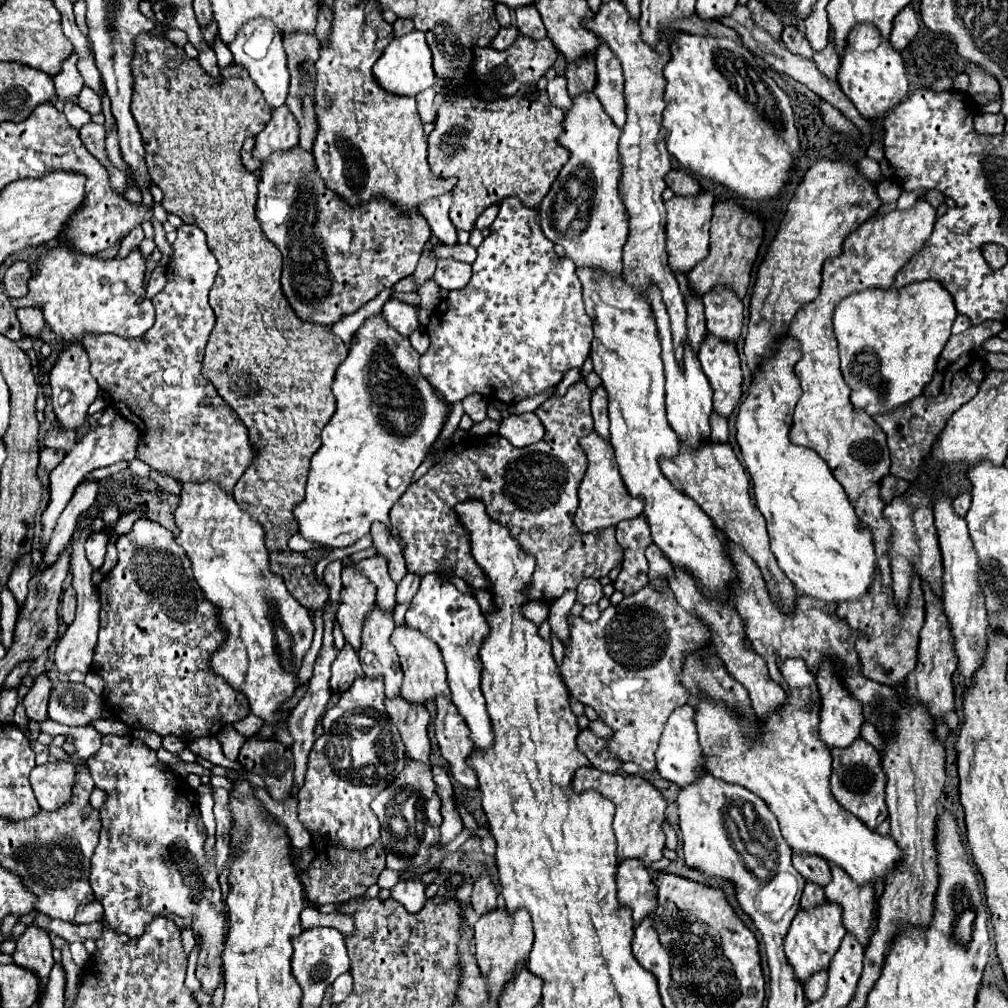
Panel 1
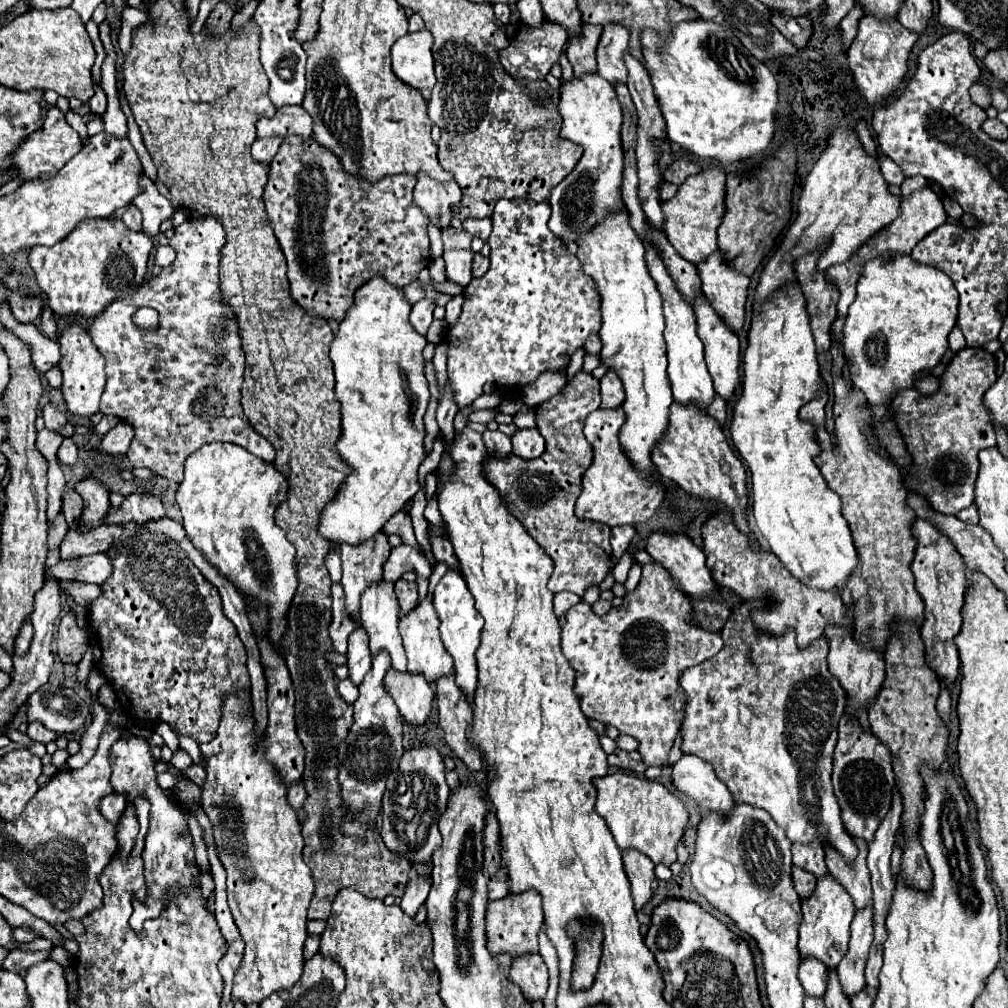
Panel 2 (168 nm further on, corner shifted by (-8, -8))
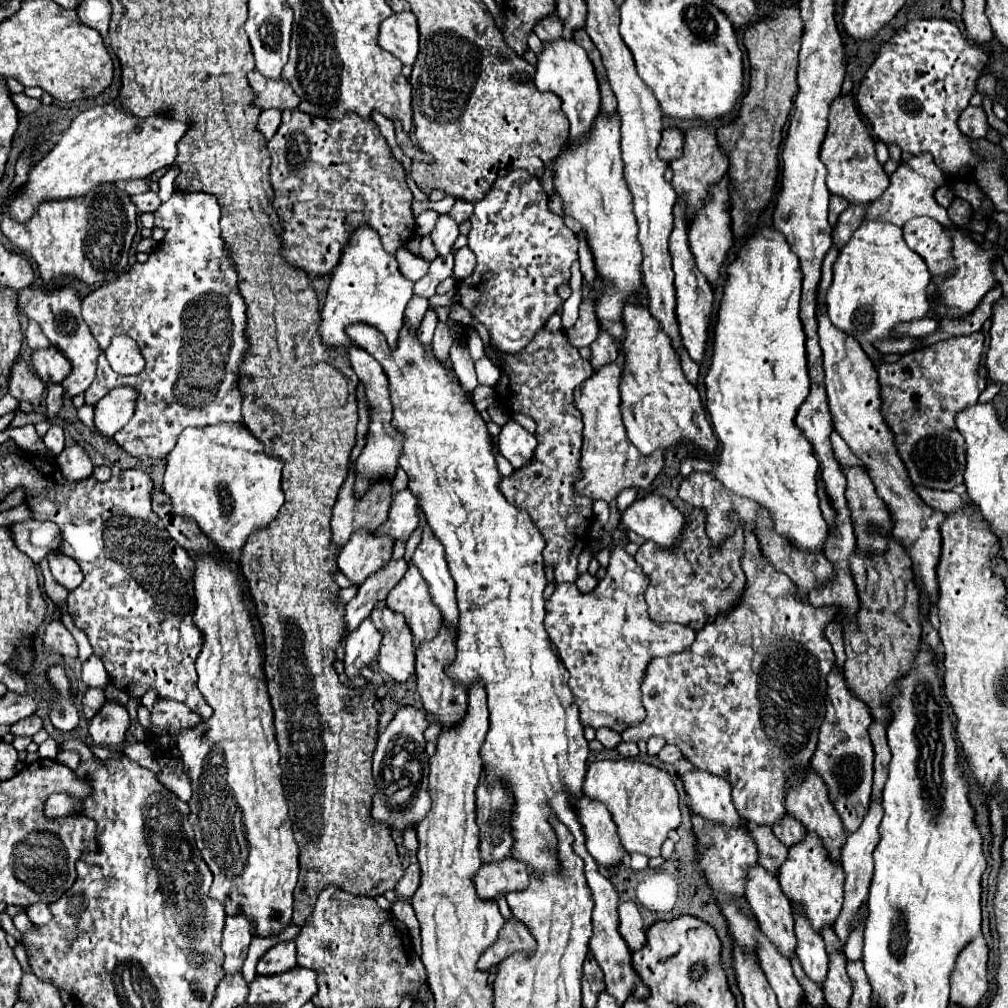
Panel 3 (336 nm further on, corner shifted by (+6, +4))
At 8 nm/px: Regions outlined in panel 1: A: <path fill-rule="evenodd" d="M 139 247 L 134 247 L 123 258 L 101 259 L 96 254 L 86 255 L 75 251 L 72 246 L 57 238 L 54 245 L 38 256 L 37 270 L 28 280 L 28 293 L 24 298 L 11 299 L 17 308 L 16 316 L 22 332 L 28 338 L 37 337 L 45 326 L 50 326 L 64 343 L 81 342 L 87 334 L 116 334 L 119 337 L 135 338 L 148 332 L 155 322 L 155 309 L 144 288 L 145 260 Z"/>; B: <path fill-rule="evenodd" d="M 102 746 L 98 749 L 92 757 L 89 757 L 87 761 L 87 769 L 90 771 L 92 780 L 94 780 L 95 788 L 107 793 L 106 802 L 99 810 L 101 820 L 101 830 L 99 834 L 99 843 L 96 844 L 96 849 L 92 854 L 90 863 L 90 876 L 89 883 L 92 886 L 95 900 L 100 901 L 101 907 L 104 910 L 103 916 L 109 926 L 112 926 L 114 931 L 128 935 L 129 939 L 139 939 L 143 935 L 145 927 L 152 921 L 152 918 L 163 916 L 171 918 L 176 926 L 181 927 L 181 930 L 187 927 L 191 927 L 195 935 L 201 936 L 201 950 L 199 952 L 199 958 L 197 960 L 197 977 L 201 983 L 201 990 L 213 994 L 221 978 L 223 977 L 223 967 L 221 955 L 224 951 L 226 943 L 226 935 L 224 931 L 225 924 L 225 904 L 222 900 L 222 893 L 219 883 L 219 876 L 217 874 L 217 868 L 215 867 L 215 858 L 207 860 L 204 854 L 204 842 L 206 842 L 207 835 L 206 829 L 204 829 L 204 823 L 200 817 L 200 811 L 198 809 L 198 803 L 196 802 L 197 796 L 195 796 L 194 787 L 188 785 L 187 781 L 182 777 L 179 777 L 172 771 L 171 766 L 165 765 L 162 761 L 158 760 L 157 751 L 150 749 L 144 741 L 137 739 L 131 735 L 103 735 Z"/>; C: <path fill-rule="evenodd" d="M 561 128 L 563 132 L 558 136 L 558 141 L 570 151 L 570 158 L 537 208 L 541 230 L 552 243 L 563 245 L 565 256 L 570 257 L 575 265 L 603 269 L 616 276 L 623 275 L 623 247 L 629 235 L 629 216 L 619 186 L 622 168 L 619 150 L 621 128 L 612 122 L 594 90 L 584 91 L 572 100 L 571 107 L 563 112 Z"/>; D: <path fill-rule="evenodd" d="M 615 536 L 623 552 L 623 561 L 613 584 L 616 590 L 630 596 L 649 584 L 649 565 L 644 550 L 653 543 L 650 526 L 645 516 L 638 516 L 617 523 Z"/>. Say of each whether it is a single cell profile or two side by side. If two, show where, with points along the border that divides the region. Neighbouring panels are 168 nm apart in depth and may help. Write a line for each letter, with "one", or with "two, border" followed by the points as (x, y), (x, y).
A: two, border (17, 308), (24, 305), (37, 306), (41, 310), (45, 321)
B: one
C: one
D: one

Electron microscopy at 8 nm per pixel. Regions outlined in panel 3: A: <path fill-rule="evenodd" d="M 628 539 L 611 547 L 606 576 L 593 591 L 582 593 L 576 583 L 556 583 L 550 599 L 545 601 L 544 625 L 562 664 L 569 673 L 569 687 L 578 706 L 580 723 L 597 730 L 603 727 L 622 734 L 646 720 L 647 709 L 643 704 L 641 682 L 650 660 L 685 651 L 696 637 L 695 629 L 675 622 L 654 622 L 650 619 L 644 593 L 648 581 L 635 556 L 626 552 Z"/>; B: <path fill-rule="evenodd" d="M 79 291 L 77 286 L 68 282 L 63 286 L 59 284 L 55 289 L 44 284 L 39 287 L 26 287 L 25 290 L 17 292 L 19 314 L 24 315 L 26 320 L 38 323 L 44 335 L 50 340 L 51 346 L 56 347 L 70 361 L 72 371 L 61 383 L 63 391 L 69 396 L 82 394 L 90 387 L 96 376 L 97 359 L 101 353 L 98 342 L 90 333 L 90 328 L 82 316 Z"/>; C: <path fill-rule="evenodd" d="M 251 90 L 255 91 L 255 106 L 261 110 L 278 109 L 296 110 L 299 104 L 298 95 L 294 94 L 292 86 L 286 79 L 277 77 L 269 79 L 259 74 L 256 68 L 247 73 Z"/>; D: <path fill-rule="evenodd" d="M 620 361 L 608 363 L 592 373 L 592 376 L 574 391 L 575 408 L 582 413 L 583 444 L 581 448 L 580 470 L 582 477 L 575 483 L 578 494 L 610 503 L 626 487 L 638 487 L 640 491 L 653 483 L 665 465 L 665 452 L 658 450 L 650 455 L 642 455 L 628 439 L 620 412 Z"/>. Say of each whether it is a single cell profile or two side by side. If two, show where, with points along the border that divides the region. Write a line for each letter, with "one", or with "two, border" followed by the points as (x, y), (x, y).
A: one
B: one
C: one
D: one

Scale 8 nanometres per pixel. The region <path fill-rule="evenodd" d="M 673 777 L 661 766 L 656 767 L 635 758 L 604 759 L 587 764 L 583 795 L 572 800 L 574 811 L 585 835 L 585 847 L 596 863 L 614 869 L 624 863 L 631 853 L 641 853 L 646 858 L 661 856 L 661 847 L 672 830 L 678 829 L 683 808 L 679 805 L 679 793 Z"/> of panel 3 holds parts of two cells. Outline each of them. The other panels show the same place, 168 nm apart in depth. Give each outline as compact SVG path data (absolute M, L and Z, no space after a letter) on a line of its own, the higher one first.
M623 758L618 760L604 759L587 764L583 795L597 800L606 806L616 824L621 847L627 854L641 853L646 858L661 856L661 847L672 830L678 829L682 820L683 808L679 805L679 793L674 785L673 777L661 766L656 767L635 758Z
M584 795L572 803L585 835L585 847L596 863L610 869L624 863L628 854L621 847L616 824L606 806Z

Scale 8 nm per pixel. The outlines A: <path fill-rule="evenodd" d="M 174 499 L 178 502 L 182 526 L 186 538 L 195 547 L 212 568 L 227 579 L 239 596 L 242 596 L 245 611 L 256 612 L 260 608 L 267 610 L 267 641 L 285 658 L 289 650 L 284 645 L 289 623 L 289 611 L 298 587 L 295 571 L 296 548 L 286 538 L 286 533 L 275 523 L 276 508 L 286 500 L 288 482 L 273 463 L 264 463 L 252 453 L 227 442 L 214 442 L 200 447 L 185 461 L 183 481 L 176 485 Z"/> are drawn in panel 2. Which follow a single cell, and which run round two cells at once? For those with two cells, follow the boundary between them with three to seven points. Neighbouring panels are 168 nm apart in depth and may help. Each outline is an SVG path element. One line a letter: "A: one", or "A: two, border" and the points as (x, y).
A: one

